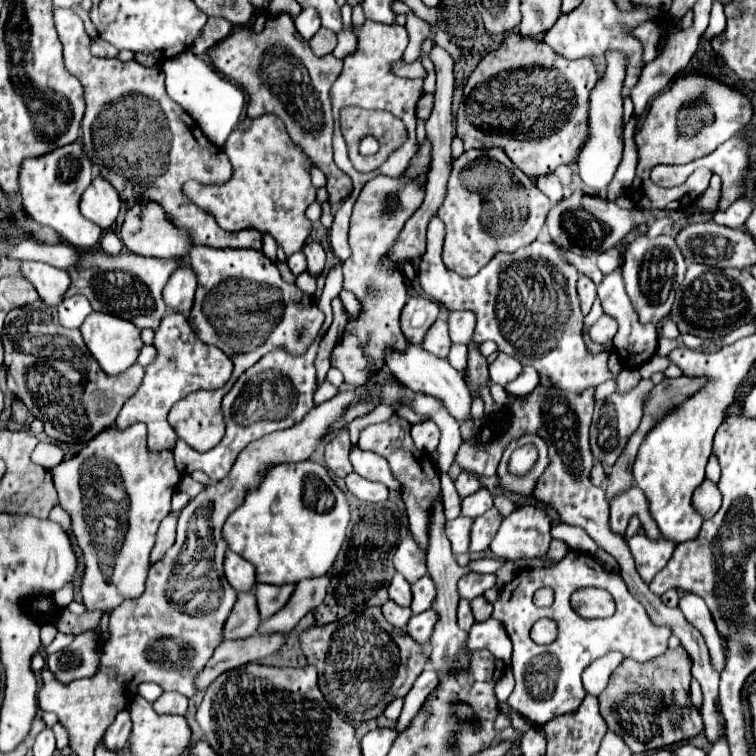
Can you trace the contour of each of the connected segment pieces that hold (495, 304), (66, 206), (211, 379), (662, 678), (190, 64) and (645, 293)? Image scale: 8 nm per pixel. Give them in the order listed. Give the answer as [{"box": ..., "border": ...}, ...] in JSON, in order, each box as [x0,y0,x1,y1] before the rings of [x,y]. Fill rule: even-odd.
[{"box":[417,216,611,392],"border":[[[433,216],[427,226],[427,250],[421,256],[417,278],[421,288],[435,302],[443,304],[447,310],[463,310],[449,314],[451,342],[469,344],[473,340],[481,344],[485,340],[493,340],[497,342],[499,352],[517,358],[523,366],[533,366],[545,386],[579,392],[611,378],[607,368],[611,352],[593,354],[583,344],[583,314],[579,310],[575,288],[579,272],[569,264],[569,260],[565,260],[565,252],[561,248],[535,240],[517,252],[499,252],[477,276],[461,278],[441,264],[443,236],[443,224]]]},{"box":[19,140,103,250],"border":[[[77,140],[75,144],[67,144],[65,148],[55,148],[55,152],[47,152],[45,156],[25,158],[21,164],[19,176],[19,192],[23,196],[25,210],[39,222],[53,230],[57,230],[71,246],[79,250],[91,250],[99,244],[103,230],[97,224],[85,220],[79,212],[79,198],[83,190],[91,184],[93,170],[91,160],[87,158],[83,144]]]},{"box":[115,312,233,452],"border":[[[167,312],[167,316],[161,320],[161,326],[155,332],[153,346],[157,348],[157,358],[153,360],[153,364],[145,368],[145,378],[139,390],[123,404],[115,420],[115,426],[127,428],[133,422],[145,422],[149,430],[147,446],[149,450],[159,452],[159,450],[171,450],[177,440],[177,434],[167,422],[171,406],[191,392],[221,388],[231,378],[233,362],[219,348],[203,344],[195,336],[189,318],[181,316],[181,312]]]},{"box":[599,646,703,752],"border":[[[681,646],[645,664],[623,660],[611,674],[607,688],[599,694],[599,708],[609,730],[619,734],[631,752],[655,750],[699,736],[703,720],[691,702],[689,678],[689,654]]]},{"box":[163,50,245,148],"border":[[[191,50],[181,52],[181,56],[169,58],[163,64],[163,72],[167,76],[167,94],[197,120],[197,126],[201,132],[209,138],[211,144],[217,144],[217,148],[223,148],[227,136],[237,126],[239,114],[245,104],[245,92],[240,86],[236,86],[227,78],[217,72],[211,65],[205,64],[199,56],[195,56]]]},{"box":[623,234,685,324],"border":[[[637,234],[625,248],[623,256],[623,282],[627,296],[633,302],[633,308],[639,314],[643,324],[657,324],[673,306],[675,290],[685,278],[685,258],[677,248],[675,236],[661,234],[657,238],[647,238],[645,234]]]}]

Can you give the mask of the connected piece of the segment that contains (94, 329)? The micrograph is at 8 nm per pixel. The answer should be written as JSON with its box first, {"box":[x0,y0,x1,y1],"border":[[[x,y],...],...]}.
{"box":[81,312,143,374],"border":[[[91,312],[83,326],[81,326],[81,334],[85,340],[85,346],[89,348],[91,356],[99,362],[101,370],[107,374],[121,374],[127,368],[131,368],[137,362],[137,356],[143,348],[141,342],[141,332],[135,324],[129,324],[127,320],[121,320],[117,316],[109,316],[109,314],[101,314],[101,312]]]}

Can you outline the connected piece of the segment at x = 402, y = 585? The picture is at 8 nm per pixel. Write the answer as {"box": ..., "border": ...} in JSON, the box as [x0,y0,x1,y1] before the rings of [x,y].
{"box":[389,572,413,606],"border":[[[397,572],[389,584],[389,598],[401,606],[409,606],[413,592],[411,592],[411,584]]]}

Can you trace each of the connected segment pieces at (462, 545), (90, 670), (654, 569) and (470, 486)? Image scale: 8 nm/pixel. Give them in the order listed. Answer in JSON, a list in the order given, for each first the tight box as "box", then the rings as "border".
[{"box":[445,516,473,554],"border":[[[459,516],[459,518],[449,520],[445,524],[447,536],[451,540],[451,548],[453,548],[455,554],[467,552],[467,548],[469,548],[469,536],[471,536],[471,526],[473,526],[473,520],[469,520],[465,516]]]},{"box":[47,630,97,684],"border":[[[85,630],[75,636],[75,640],[61,652],[47,654],[49,670],[63,684],[93,676],[97,672],[97,640],[93,630]]]},{"box":[627,534,675,584],"border":[[[639,534],[633,536],[627,544],[633,552],[637,572],[647,584],[667,565],[675,548],[675,542],[669,542],[663,538],[657,542],[651,542],[647,540],[647,536],[639,536]]]},{"box":[455,472,481,498],"border":[[[461,472],[459,478],[455,480],[455,486],[457,486],[457,492],[461,494],[461,498],[465,498],[465,496],[477,492],[481,488],[481,482],[477,476],[473,476],[469,472]]]}]

